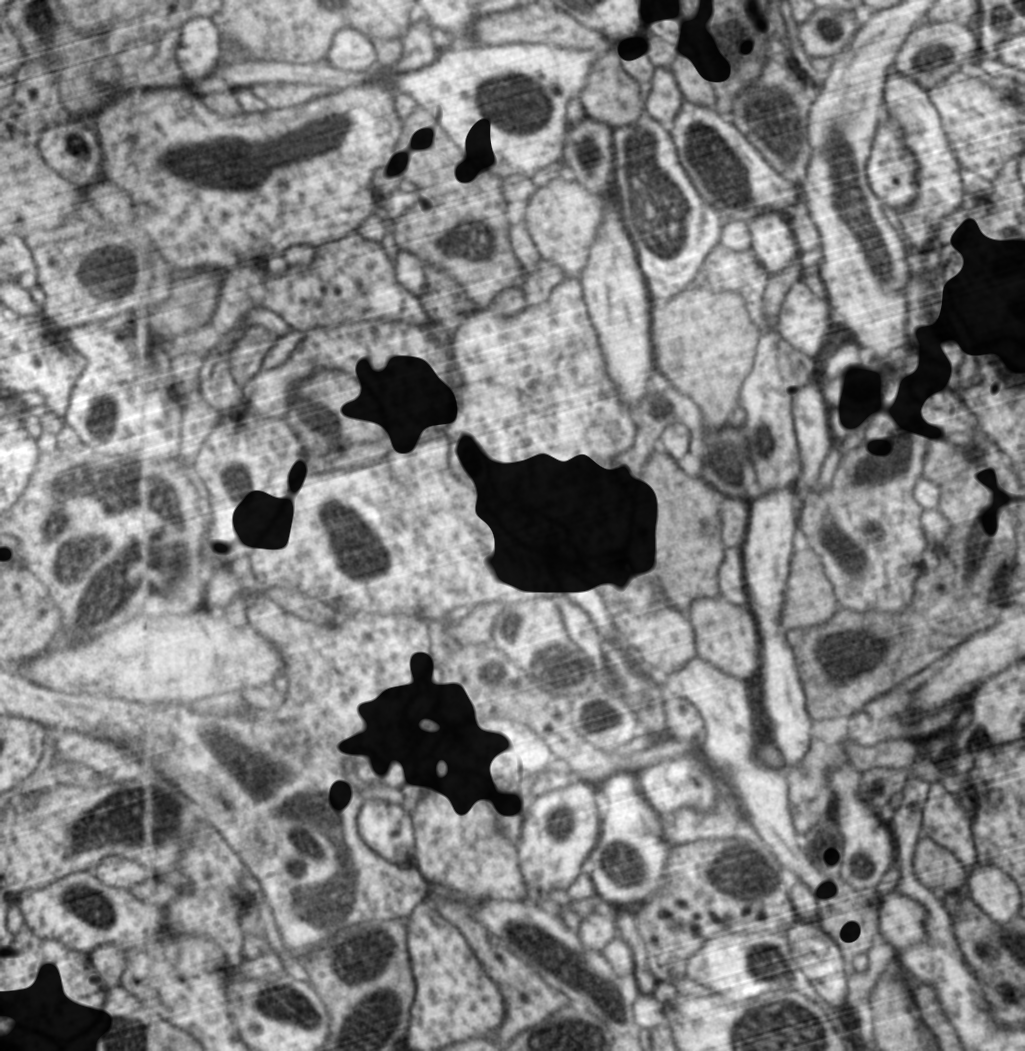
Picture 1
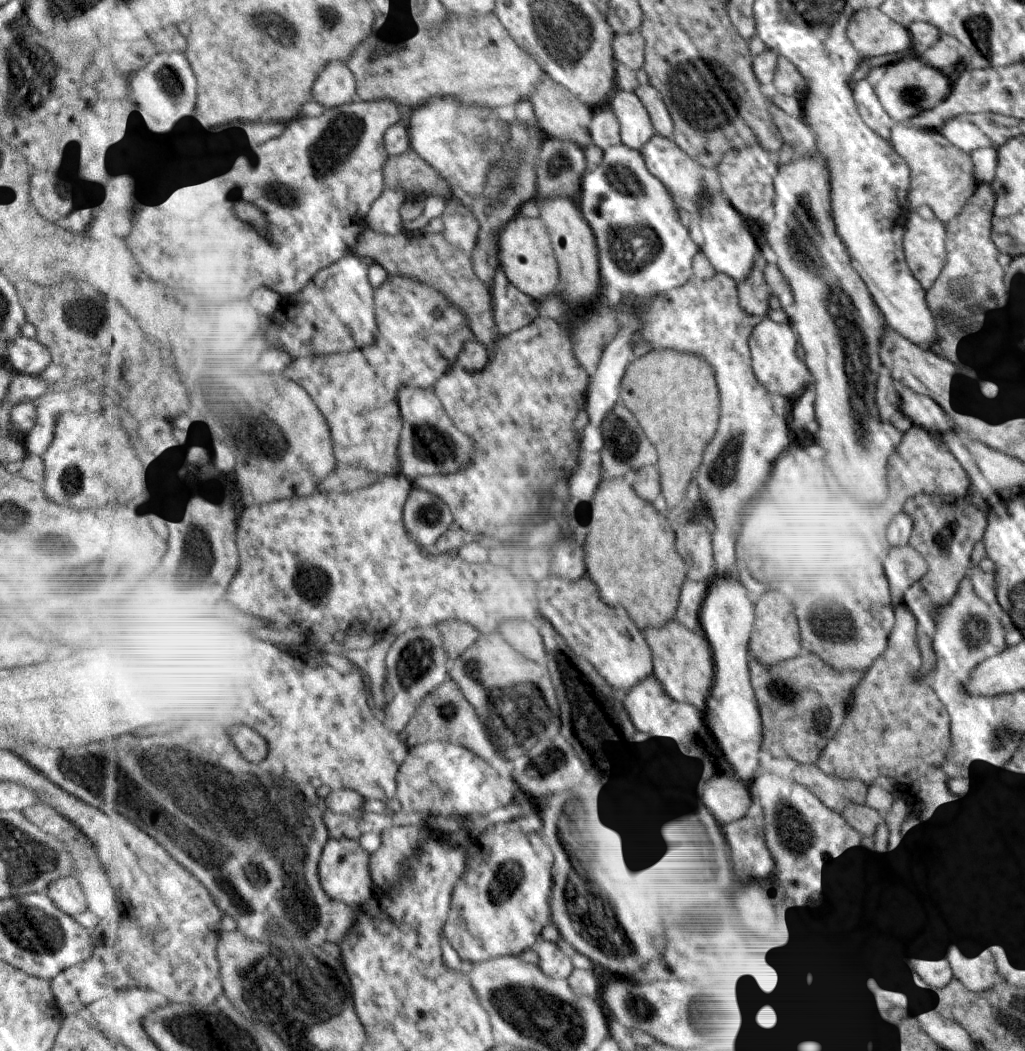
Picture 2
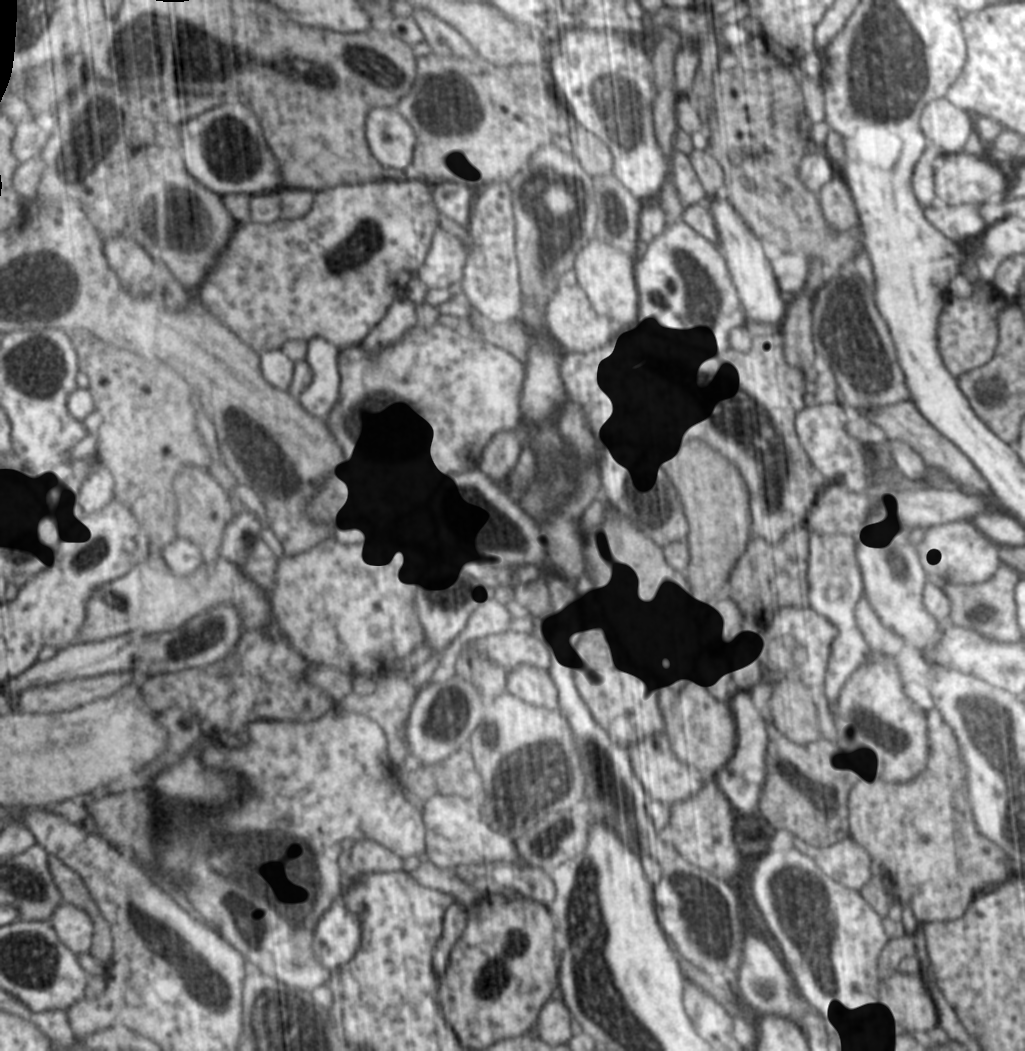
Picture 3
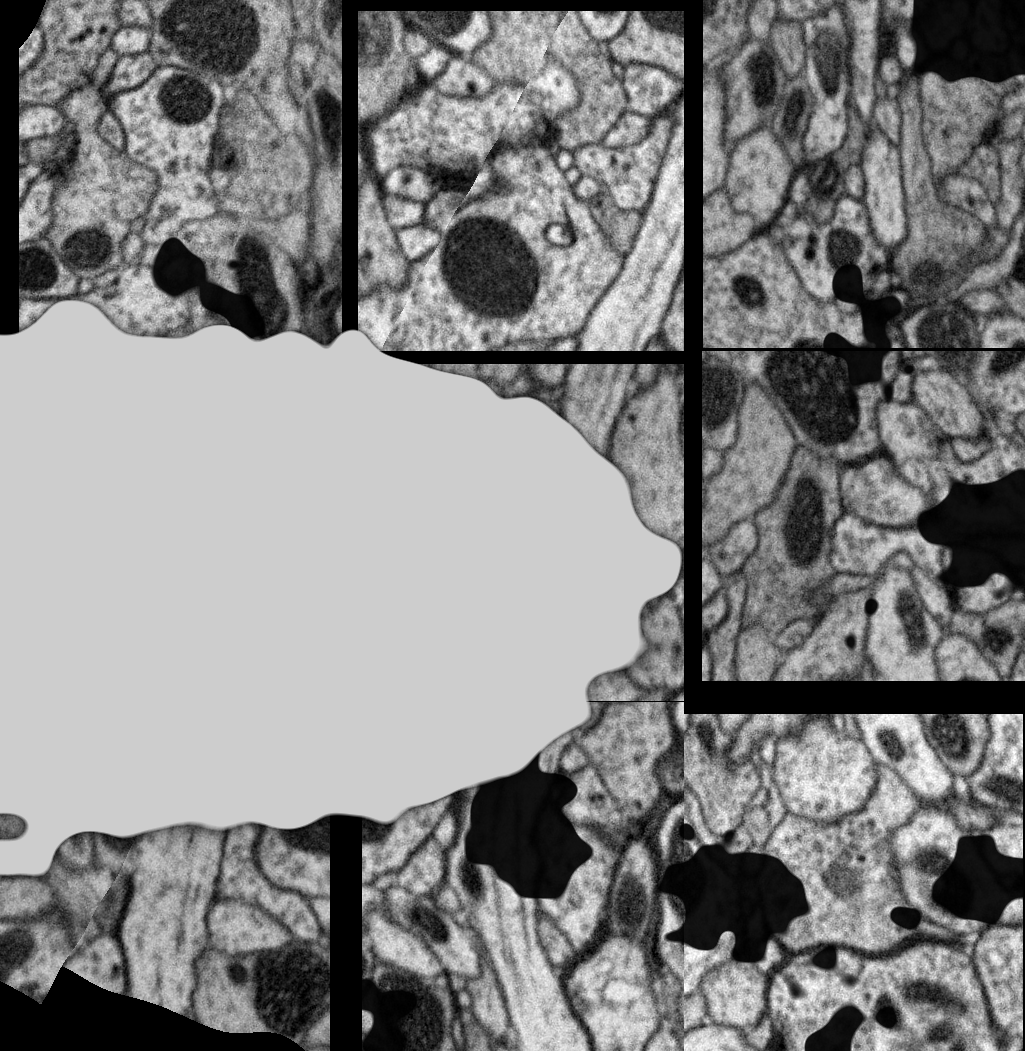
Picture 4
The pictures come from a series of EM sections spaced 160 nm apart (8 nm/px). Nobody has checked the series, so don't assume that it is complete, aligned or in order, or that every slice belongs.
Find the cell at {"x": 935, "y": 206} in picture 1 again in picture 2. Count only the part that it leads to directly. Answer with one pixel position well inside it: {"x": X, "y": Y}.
{"x": 865, "y": 97}

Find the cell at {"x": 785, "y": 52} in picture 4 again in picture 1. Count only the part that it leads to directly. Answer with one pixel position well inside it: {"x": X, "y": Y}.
{"x": 611, "y": 95}

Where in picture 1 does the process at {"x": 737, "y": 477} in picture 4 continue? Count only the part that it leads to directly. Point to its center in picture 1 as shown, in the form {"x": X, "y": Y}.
{"x": 707, "y": 343}

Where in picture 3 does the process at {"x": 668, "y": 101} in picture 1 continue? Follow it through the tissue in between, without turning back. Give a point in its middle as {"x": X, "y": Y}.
{"x": 690, "y": 188}

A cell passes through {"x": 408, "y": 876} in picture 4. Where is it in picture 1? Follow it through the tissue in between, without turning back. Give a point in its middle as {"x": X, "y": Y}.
{"x": 598, "y": 932}

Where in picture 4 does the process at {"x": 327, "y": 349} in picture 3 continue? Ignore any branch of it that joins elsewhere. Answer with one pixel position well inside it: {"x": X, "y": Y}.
{"x": 418, "y": 242}

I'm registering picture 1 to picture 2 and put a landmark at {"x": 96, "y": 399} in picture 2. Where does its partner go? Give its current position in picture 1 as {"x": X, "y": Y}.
{"x": 128, "y": 364}

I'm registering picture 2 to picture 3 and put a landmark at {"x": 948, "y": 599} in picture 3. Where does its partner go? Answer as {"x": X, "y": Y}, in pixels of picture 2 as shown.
{"x": 917, "y": 506}

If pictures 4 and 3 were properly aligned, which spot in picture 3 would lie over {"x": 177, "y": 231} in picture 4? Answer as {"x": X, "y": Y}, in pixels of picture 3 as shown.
{"x": 88, "y": 488}

